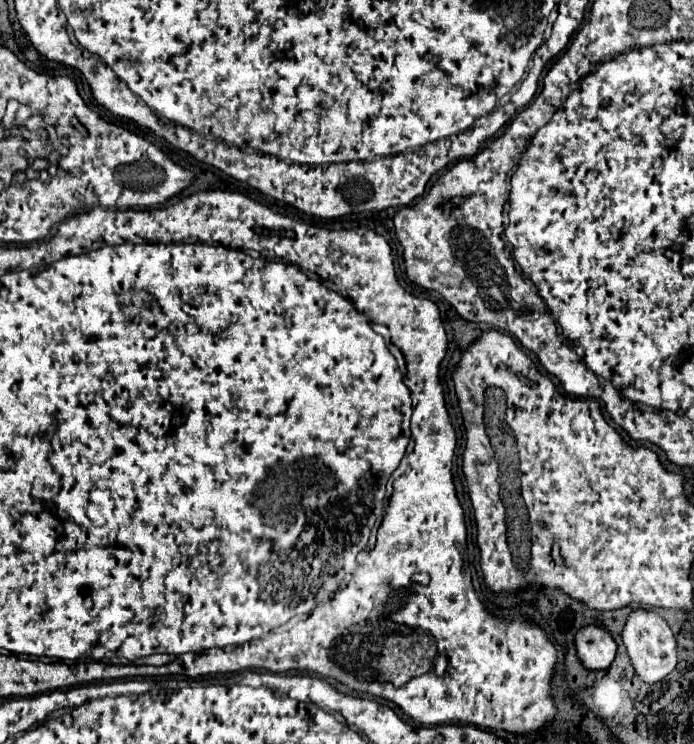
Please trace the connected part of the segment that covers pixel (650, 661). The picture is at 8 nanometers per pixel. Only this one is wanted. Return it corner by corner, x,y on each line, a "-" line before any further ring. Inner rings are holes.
632,610
626,618
626,626
622,632
624,646
628,650
628,656
632,660
632,666
636,670
636,676
640,676
646,684
660,682
666,674
670,674
676,666
676,640
668,626
668,622
656,614
654,610

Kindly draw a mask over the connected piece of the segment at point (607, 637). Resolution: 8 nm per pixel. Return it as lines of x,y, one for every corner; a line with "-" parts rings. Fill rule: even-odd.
584,626
576,634
576,652
582,664
590,670
606,670
616,656
612,634
600,626

